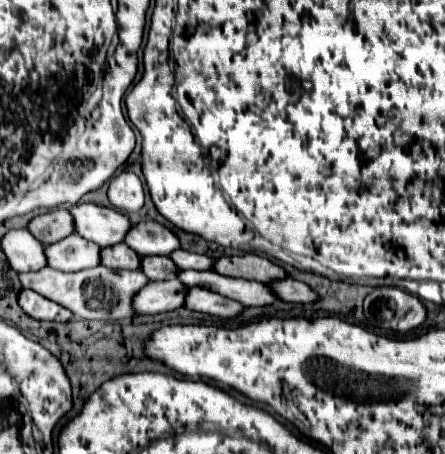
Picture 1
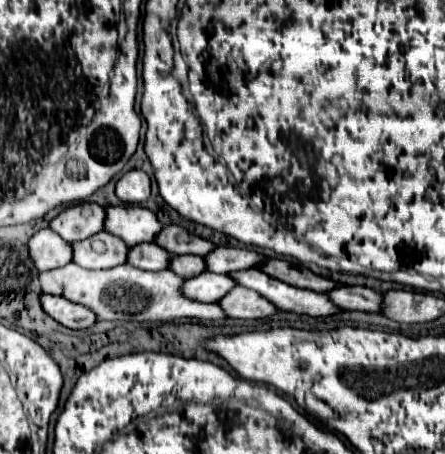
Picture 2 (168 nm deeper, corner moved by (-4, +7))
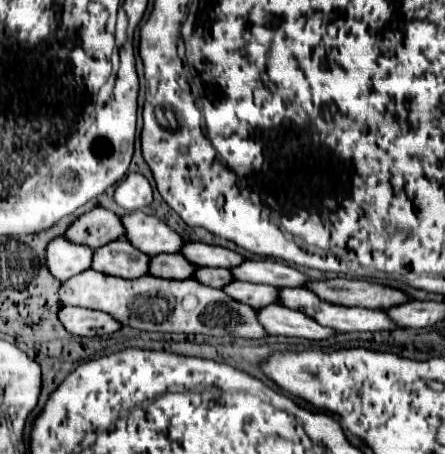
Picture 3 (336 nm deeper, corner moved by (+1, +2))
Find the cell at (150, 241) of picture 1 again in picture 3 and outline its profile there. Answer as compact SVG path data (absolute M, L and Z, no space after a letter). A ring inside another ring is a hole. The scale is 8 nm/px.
M184 242L182 256L196 264L196 266L218 266L218 268L232 268L244 260L238 252L232 252L222 246L212 246L204 242Z

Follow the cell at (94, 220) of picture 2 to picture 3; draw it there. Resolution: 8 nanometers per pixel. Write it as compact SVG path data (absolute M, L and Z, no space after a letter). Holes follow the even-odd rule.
M94 208L78 216L64 232L64 238L68 238L70 242L80 246L92 246L92 248L104 246L120 236L124 236L120 218L106 208Z

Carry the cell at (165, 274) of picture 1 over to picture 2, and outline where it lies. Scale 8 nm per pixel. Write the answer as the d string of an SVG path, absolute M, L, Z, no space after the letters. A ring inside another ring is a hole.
M179 255L179 257L173 257L169 269L175 271L179 277L191 279L191 277L197 277L199 273L205 271L205 257L199 257L199 255Z

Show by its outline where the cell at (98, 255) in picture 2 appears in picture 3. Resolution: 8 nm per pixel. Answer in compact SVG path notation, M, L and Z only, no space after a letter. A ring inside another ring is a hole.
M126 238L112 240L92 254L92 270L120 278L138 278L148 274L150 256L136 250Z

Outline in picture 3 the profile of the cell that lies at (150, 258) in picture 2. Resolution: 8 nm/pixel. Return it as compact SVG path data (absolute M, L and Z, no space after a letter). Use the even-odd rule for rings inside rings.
M178 252L176 254L156 254L148 262L148 272L160 278L192 278L192 270L196 270L196 266L186 262L184 256Z

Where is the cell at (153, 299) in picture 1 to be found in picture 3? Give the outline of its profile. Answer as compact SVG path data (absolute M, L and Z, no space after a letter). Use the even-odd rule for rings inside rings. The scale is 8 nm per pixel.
M232 280L228 286L222 288L222 292L236 302L260 308L266 304L274 304L278 300L274 286L264 286L264 284L250 284L250 282L240 282Z

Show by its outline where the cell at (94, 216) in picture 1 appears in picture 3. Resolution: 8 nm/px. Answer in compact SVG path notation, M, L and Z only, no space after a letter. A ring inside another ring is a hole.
M132 212L120 218L126 230L126 240L142 250L144 254L160 254L160 252L178 252L182 246L182 238L168 228L160 218L148 216L144 212Z

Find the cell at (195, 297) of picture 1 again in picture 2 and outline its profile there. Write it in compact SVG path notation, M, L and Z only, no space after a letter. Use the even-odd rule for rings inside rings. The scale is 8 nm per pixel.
M235 287L219 301L219 305L223 307L225 313L229 313L229 317L237 319L265 319L279 311L269 299L245 287Z

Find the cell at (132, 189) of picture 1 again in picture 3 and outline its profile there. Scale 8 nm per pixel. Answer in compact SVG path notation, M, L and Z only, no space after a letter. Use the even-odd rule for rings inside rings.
M128 174L114 192L114 200L118 206L126 210L140 210L152 202L152 188L142 174Z

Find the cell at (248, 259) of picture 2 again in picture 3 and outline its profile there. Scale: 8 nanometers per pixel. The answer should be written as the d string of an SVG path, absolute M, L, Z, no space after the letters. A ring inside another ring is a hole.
M244 260L242 264L230 268L236 280L254 282L254 284L270 284L270 286L290 286L300 288L304 282L310 282L308 276L294 270L288 264L276 260Z

